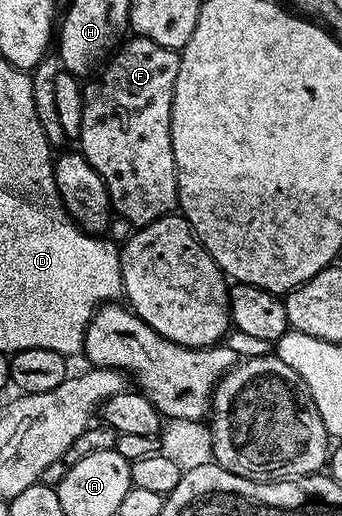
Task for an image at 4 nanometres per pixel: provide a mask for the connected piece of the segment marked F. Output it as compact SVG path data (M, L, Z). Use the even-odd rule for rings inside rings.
M137 35L131 38L130 42L117 46L116 52L94 77L99 76L95 81L87 80L82 85L84 123L80 151L88 159L88 163L92 163L100 179L104 179L113 212L117 216L119 213L124 220L131 221L131 226L141 227L173 214L178 204L178 172L172 151L170 116L180 53L177 49L160 47L160 43L152 43L152 39Z

